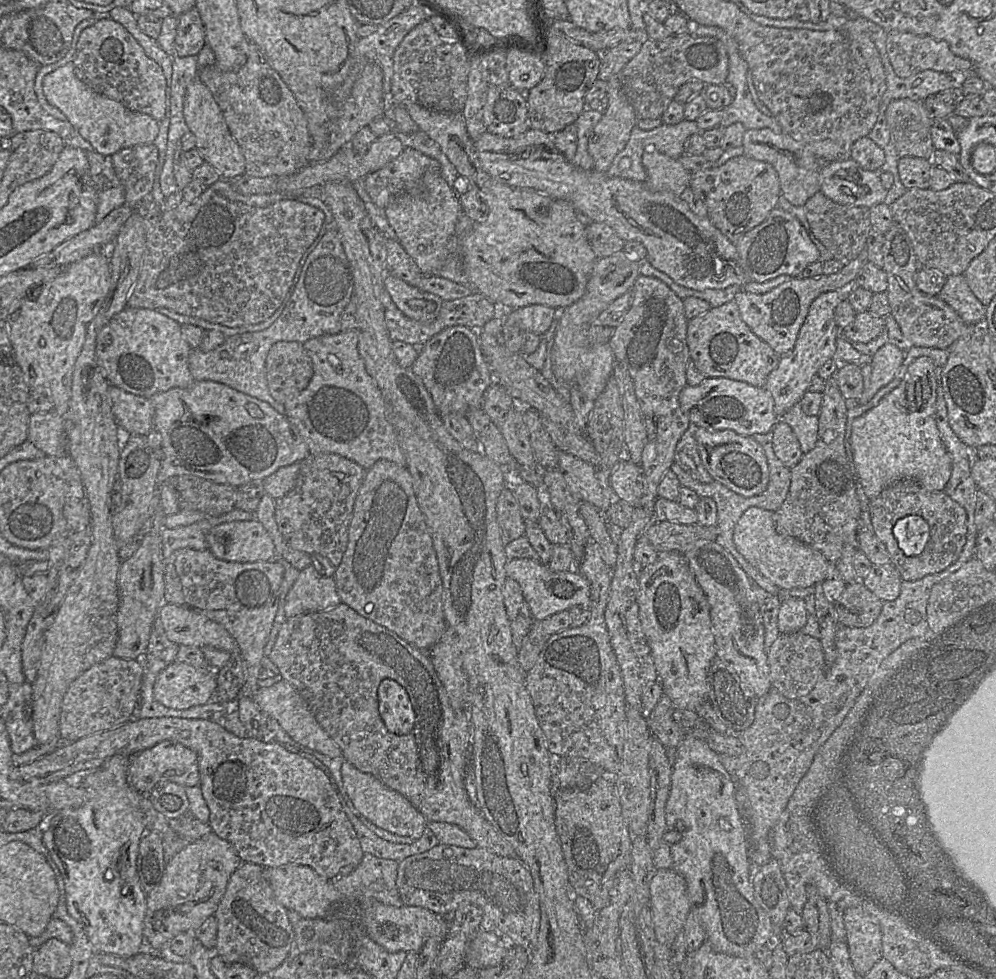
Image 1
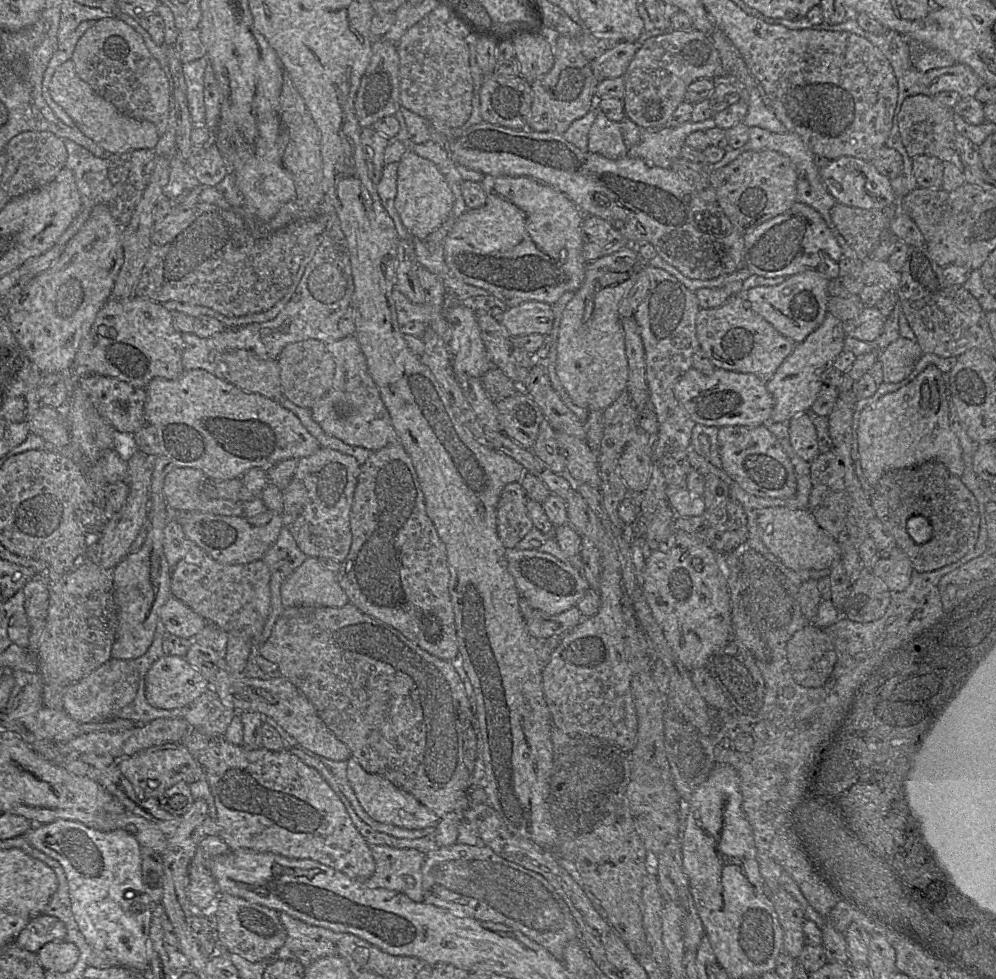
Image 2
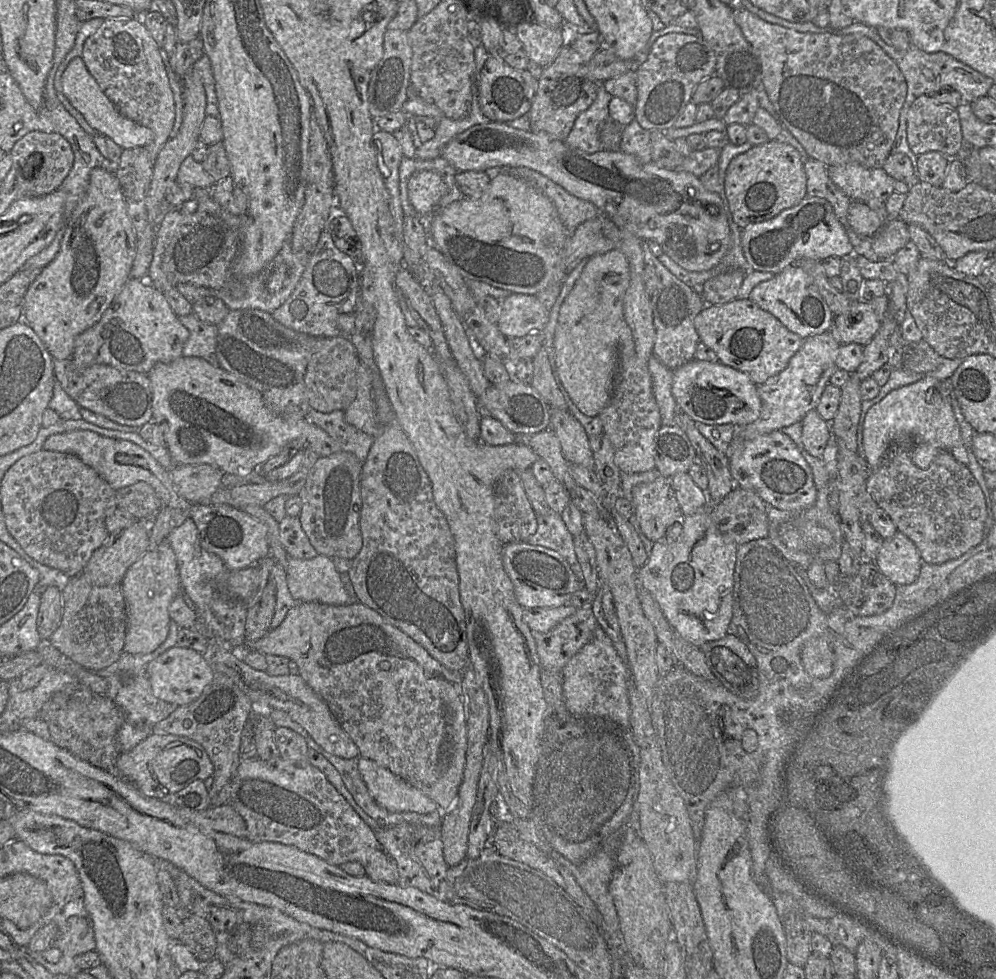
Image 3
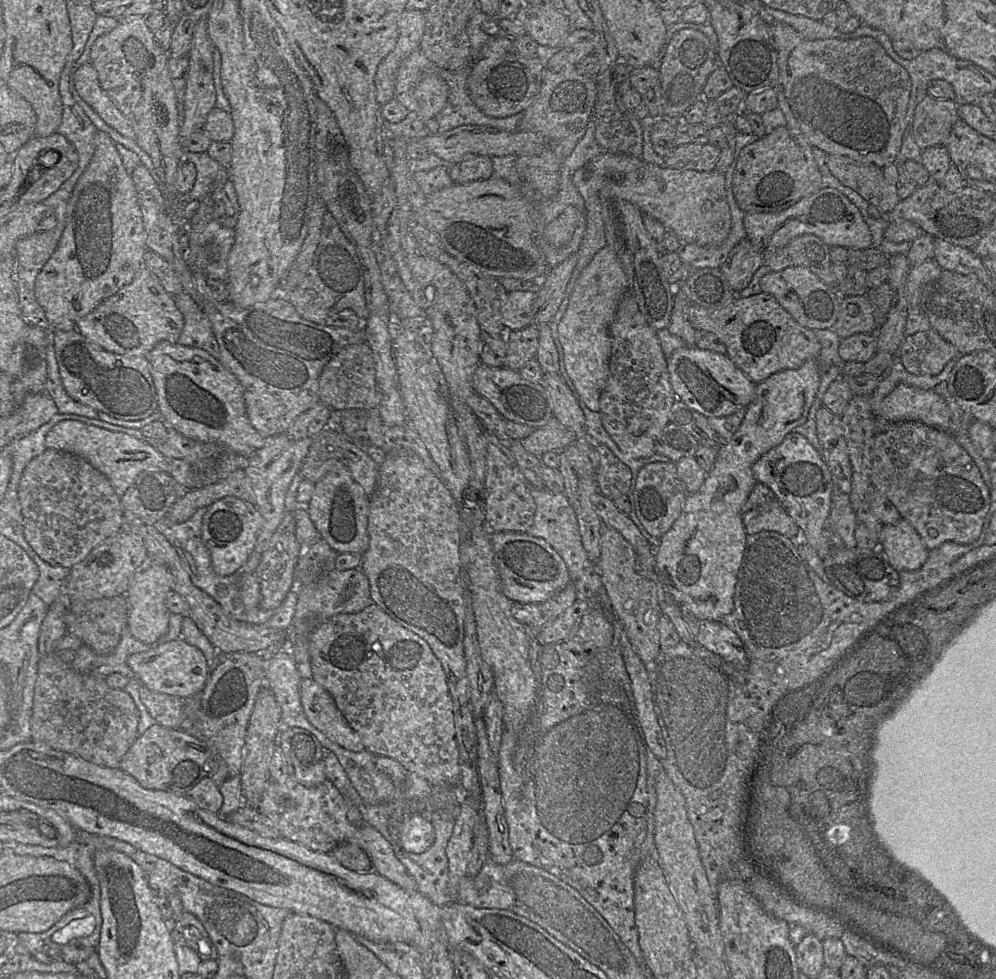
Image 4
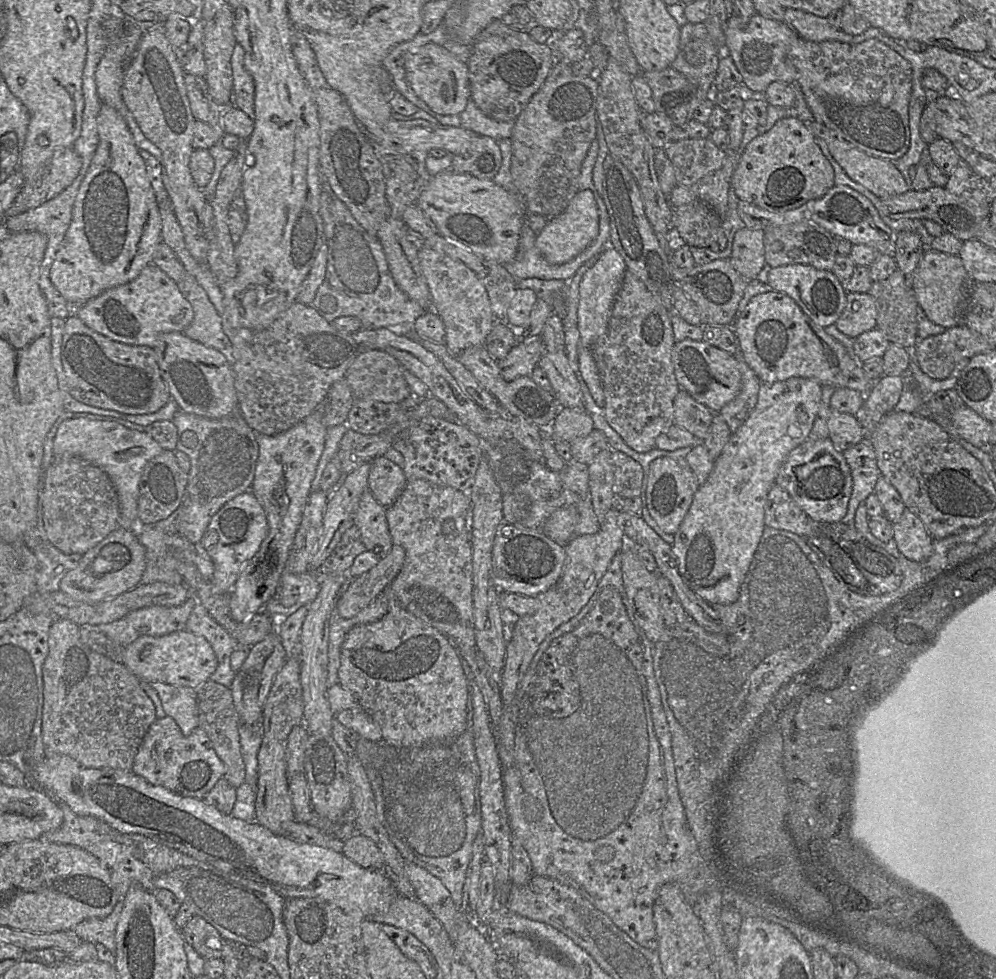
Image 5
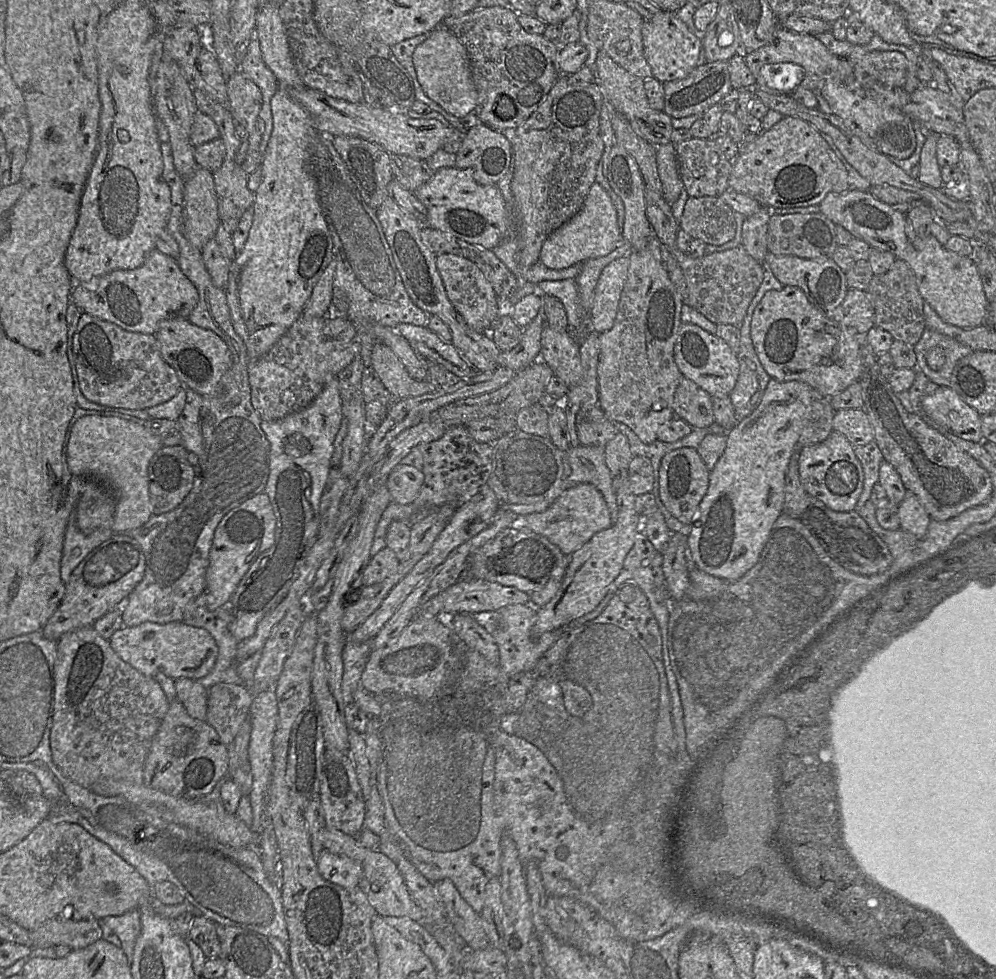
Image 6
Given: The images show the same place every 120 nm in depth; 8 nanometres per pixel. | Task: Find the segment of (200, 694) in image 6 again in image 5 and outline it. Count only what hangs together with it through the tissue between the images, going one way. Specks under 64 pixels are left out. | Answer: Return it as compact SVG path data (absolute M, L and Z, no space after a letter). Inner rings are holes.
M157 682L154 690L160 699L163 715L173 718L184 735L198 728L196 689Z

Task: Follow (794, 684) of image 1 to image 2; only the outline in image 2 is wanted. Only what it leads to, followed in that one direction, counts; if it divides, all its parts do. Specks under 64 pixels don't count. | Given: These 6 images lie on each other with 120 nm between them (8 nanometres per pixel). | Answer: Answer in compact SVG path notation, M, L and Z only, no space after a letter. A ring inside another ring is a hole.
M808 624L787 642L787 659L795 682L805 688L822 686L835 663L835 648L823 629Z

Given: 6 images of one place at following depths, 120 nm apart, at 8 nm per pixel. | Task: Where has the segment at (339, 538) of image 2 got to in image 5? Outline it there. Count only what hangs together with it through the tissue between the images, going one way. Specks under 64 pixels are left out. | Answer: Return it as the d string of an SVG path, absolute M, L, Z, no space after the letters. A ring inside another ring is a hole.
M366 490L361 496L354 524L366 551L373 551L380 558L387 556L394 545L389 533L386 508Z

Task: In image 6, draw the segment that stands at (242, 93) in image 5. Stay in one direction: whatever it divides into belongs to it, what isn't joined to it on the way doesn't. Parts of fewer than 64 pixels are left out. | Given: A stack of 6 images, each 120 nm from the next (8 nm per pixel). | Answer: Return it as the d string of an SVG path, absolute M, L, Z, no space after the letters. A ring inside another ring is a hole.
M252 37L246 44L245 56L239 70L250 78L261 90L263 103L259 118L265 121L265 130L261 134L259 152L264 155L273 130L271 98L278 90L278 82L273 72L263 61L260 44L257 38Z

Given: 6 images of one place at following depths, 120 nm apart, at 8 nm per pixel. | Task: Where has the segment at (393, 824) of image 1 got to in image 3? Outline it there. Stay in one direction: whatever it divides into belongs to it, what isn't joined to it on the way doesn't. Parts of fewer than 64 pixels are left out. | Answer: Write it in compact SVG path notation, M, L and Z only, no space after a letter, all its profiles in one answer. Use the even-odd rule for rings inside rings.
M359 757L358 769L372 797L387 811L429 814L438 809L427 795L373 760Z

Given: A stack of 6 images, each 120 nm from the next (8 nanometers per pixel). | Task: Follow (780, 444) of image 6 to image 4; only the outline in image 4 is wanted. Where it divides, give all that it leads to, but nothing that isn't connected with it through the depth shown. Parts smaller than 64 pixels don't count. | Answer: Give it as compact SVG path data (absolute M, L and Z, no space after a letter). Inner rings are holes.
M816 358L808 359L800 368L777 372L756 384L755 398L747 407L740 427L718 450L714 466L700 490L688 494L679 515L681 526L672 526L660 538L660 545L655 553L657 582L662 584L683 613L689 612L699 619L721 621L733 611L737 576L748 536L741 511L757 483L752 467L761 456L778 446L789 433L806 422L819 385L820 374Z

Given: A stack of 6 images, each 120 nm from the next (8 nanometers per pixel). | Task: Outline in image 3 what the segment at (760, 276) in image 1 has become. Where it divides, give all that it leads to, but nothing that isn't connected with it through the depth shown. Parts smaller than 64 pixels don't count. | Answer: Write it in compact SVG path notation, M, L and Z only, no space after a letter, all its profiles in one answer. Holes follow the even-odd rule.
M805 197L797 205L782 210L769 220L749 224L742 229L741 243L750 270L771 272L775 275L801 258L822 261L829 256L843 258L853 254L853 246L846 229L836 217L832 205L820 197Z

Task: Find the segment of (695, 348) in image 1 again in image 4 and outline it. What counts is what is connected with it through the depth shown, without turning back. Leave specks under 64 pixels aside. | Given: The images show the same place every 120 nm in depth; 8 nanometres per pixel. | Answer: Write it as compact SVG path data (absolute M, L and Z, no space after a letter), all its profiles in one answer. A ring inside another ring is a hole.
M765 292L745 298L739 298L736 294L730 302L716 309L706 309L689 303L687 318L697 330L708 331L716 335L725 344L726 355L755 384L765 381L777 372L800 368L808 359L816 358L821 349L815 331L800 325L773 295Z

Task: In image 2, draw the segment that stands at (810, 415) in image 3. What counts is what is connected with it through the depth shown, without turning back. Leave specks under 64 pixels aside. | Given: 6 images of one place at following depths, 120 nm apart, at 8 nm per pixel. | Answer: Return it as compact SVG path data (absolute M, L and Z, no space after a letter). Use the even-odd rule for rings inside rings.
M808 413L797 415L788 422L791 445L796 454L808 463L819 454L817 431Z

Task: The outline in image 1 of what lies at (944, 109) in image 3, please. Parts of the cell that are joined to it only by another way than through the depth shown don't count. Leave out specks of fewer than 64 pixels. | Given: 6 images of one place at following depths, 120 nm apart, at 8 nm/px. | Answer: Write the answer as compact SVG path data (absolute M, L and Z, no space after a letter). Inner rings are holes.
M902 98L892 101L886 110L887 123L900 158L931 159L935 147L931 128L934 123L923 101Z

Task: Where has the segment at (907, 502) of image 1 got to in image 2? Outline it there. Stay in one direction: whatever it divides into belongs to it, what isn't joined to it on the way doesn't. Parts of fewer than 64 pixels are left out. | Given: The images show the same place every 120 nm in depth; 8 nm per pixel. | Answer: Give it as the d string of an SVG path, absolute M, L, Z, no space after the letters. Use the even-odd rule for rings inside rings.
M936 460L914 468L890 470L882 475L870 497L875 516L890 532L899 547L910 559L913 570L930 572L966 555L975 545L979 533L979 508L971 491L960 477L953 475L947 467Z

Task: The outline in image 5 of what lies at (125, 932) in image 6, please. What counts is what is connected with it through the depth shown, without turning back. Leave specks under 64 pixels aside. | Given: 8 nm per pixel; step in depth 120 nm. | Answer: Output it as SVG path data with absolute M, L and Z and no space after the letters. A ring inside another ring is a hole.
M122 900L114 907L112 913L104 918L88 918L72 930L81 941L102 944L112 953L115 951L115 932L120 913L123 908Z

